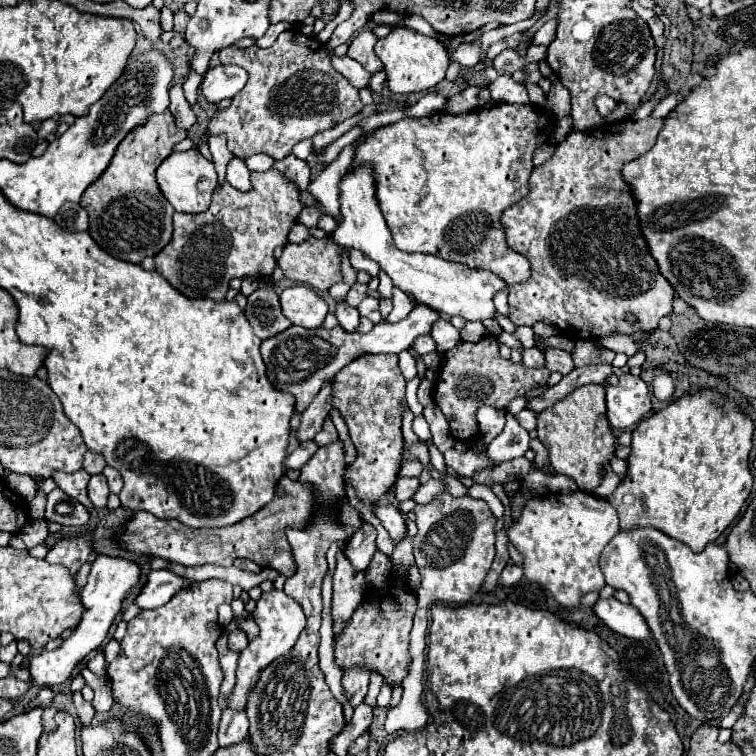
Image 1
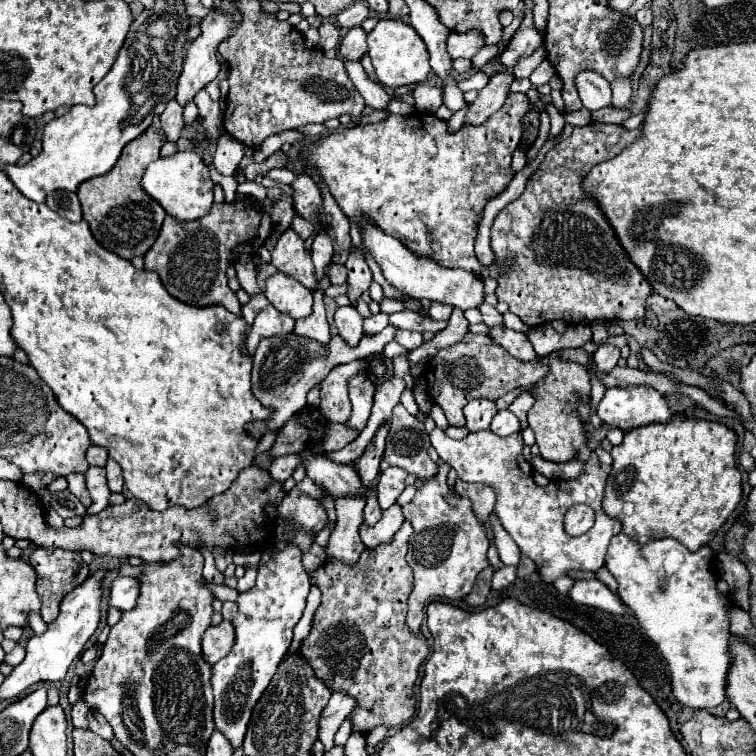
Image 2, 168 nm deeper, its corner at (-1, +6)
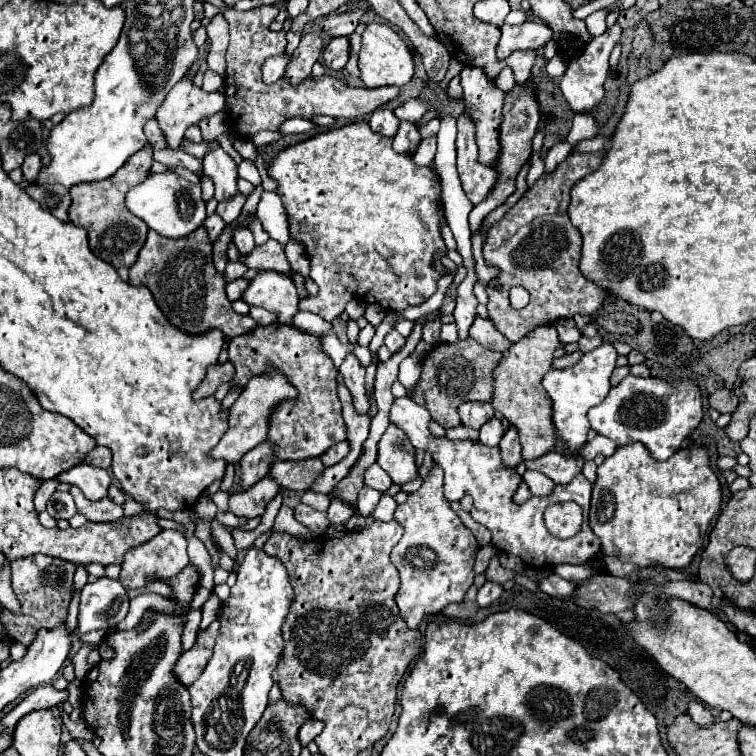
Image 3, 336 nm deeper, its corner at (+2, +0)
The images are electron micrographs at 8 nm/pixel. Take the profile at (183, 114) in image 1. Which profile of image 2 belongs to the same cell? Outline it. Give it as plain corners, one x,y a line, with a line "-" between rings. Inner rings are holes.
169,101
165,111
159,115
159,121
161,121
161,129
167,141
177,143
183,131
183,107
177,101

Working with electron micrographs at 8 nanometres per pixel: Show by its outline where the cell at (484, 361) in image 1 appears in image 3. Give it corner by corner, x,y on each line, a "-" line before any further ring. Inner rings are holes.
470,337
458,343
440,343
422,361
422,377
412,393
412,399
420,405
424,403
436,423
440,423
444,429
452,429
460,425
460,403
492,401
492,375
500,365
502,357
502,353
488,351

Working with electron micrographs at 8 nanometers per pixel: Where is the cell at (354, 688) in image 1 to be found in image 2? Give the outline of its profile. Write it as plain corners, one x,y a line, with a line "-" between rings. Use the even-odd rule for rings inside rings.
333,693
327,707
321,713
319,719
319,741
325,745
325,751
333,747
333,737
339,729
339,725
345,721
345,717
351,713
355,701
351,697
343,697
339,693

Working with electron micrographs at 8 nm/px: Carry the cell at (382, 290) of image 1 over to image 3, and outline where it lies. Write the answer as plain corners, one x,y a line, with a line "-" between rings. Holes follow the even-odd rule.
352,299
345,307
346,313
349,315
351,319
358,319
363,316
366,310
367,304
358,299

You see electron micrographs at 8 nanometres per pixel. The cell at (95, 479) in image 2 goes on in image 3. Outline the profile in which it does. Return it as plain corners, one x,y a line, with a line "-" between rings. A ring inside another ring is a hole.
80,463
78,467
72,467
68,471
64,471
58,477
60,483
70,483
82,489
82,493
86,495
86,499
90,501
100,501
106,497
108,487
110,487
110,475
106,469
98,469
98,467
90,467
88,463

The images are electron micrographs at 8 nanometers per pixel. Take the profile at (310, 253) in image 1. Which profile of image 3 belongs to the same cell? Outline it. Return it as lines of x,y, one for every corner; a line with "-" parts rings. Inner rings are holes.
268,239
264,245
256,247
250,255
240,257
240,261
248,263
248,267
258,267
264,271
290,273
290,261
286,259
284,245
276,243
274,239

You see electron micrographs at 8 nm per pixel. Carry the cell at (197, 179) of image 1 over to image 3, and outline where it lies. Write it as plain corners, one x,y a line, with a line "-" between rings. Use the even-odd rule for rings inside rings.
172,171
150,173
146,181
132,187
126,195
126,207
164,237
186,237
206,219
206,203
200,195
200,183
190,183

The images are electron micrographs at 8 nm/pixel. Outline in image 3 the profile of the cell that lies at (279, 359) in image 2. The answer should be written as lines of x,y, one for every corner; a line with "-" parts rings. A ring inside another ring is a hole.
268,365
268,371
264,375
254,375
248,385
244,387
242,395
236,399
236,403
230,407
230,425
220,443
212,449
212,457
224,459
226,463
238,463
244,453
254,449
258,443
268,439
268,415
272,415
272,407
278,407
286,399
296,399
298,391
276,371
272,365

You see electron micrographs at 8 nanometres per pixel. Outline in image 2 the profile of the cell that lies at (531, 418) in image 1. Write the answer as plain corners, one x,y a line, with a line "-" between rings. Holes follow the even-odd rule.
505,409
505,411
499,411
499,413
493,417
489,429
491,429
495,435
499,435
499,437
507,437
507,435
519,431
519,419

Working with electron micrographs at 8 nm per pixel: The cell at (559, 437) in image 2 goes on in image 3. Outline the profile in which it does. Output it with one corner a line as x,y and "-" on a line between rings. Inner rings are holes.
542,325
530,331
524,339
514,343
508,353
504,355
502,363
496,367
494,375
494,399
492,407
502,413
512,425
518,427
520,443
522,443
522,457
538,459
546,453
550,453
556,447
556,427
552,427
552,399
548,399
548,393
542,387
544,375
554,369
554,351
564,349
566,353
578,351
578,343
562,345
558,339
558,331
552,325

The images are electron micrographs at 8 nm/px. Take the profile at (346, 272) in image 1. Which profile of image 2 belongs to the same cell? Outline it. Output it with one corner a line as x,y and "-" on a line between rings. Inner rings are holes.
332,263
329,277
332,285
341,285
347,282
347,269
344,264

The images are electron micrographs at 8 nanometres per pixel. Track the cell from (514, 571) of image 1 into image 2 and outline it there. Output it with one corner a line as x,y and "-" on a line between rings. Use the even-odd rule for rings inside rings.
501,567
495,571
491,579
491,589
503,589
515,581
515,567

